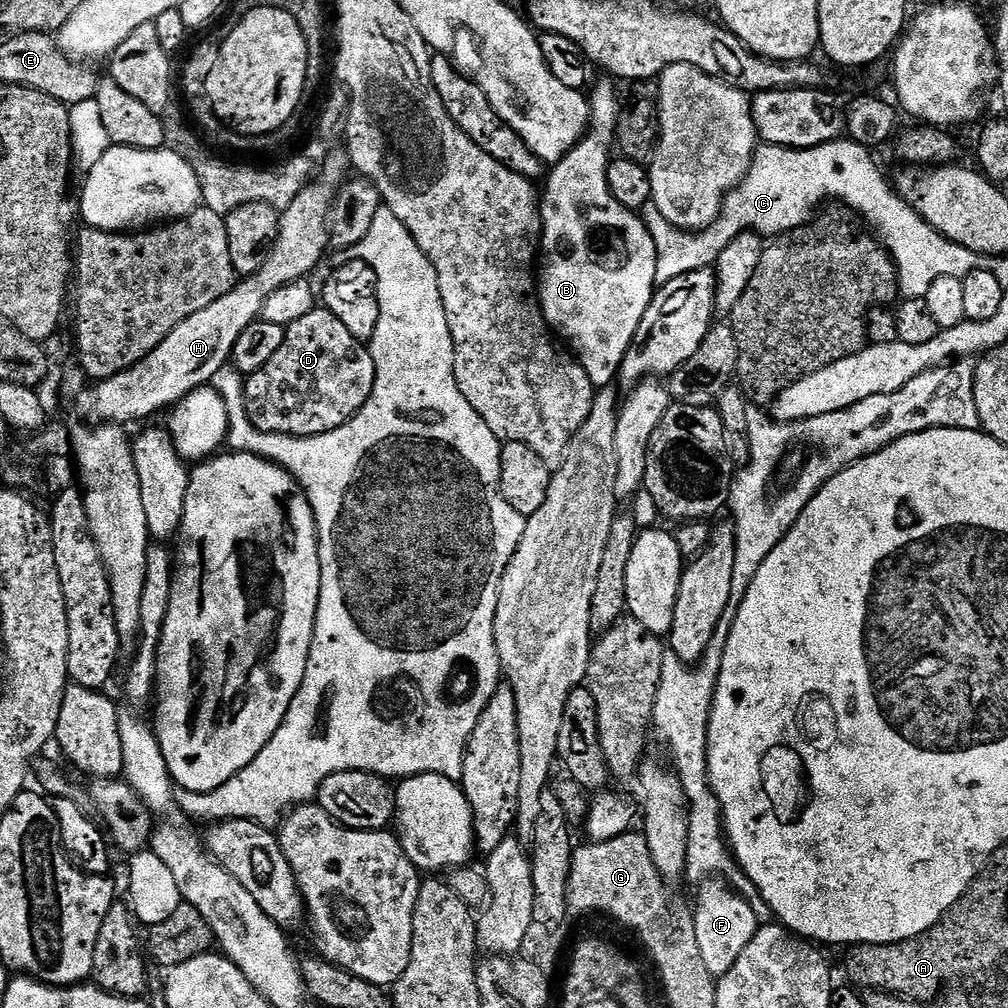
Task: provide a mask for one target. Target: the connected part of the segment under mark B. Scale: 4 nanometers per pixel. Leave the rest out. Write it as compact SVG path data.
M600 84L590 92L588 131L585 132L584 139L579 140L547 173L548 185L544 192L542 188L542 199L539 201L540 313L544 315L549 329L574 353L575 359L584 367L593 389L596 390L609 387L619 377L626 350L632 345L634 334L642 322L642 314L646 314L652 301L652 293L657 287L654 238L648 233L643 219L619 204L608 189L606 170L614 152L616 127L622 107L622 96L616 93L617 85L612 84Z

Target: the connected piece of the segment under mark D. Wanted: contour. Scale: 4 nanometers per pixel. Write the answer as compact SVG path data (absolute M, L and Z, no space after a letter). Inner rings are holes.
M318 306L306 318L289 324L284 330L284 341L278 346L274 358L262 366L244 382L244 406L246 414L259 432L283 436L321 436L327 432L343 429L360 407L368 401L374 390L374 358L371 351L334 318L327 308Z

